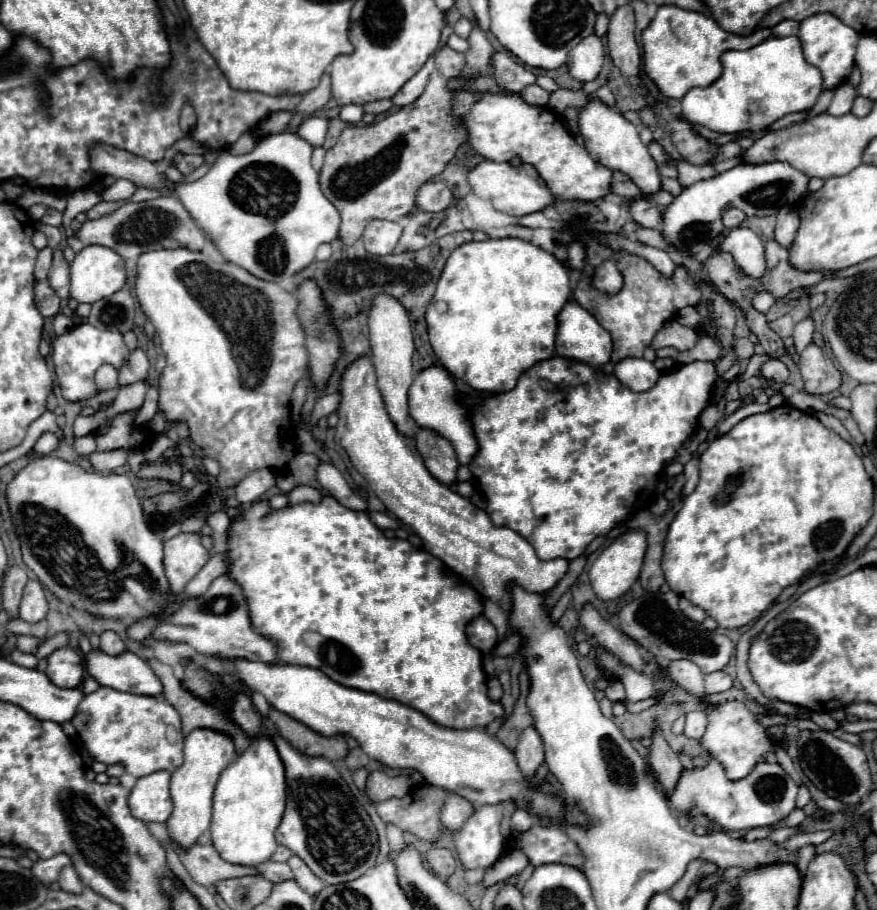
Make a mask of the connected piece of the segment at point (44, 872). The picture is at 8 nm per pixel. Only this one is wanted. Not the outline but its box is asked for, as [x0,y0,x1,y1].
[31,854,71,884]

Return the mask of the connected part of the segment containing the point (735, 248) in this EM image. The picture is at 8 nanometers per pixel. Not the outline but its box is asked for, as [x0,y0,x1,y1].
[713,226,767,278]

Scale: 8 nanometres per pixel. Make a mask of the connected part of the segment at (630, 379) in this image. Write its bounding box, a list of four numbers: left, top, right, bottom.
[615,358,661,392]

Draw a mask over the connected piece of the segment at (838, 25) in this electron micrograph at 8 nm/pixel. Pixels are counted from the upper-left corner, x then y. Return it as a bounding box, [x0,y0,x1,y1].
[799,12,861,88]

